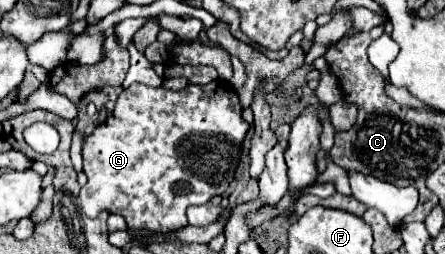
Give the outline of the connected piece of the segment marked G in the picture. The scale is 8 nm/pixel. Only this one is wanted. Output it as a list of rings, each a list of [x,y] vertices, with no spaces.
[[[214,80],[206,86],[190,84],[180,92],[132,84],[118,96],[112,118],[98,124],[84,140],[82,154],[88,182],[80,190],[82,210],[88,218],[94,218],[104,210],[120,214],[130,230],[172,232],[184,228],[188,224],[188,206],[206,204],[214,196],[222,196],[230,186],[248,128],[250,126],[242,120],[242,106],[236,92],[224,80]]]

